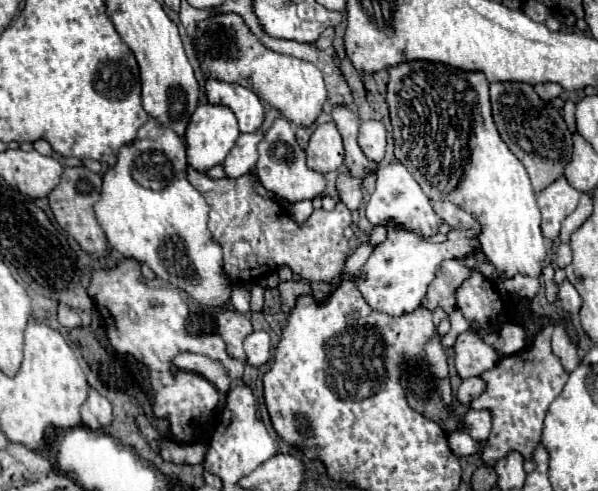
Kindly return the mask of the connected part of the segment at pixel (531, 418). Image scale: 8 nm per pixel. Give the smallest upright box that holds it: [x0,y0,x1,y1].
[470,326,568,470]

